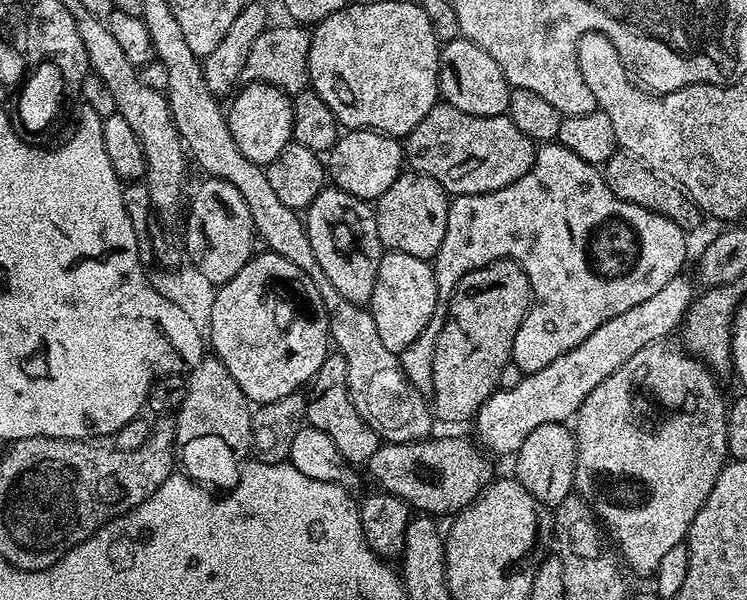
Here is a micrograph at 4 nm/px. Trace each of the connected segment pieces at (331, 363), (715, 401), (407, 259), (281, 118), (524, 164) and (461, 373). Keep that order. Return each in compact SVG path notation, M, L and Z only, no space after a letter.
M339 354L327 356L310 391L312 391L312 401L308 404L308 410L306 409L307 423L326 434L351 465L367 465L368 460L382 445L382 441L374 434L374 430L370 430L370 426L366 426L366 422L362 422L358 410L354 410L354 402L350 398L346 378L346 362Z
M661 342L638 350L606 382L590 390L576 411L575 491L591 504L629 569L655 573L670 546L685 543L698 510L710 498L710 490L714 490L714 482L718 482L718 474L730 456L724 430L729 405L720 408L723 397L716 396L716 388L700 364L680 356L676 343Z
M385 251L378 266L378 278L370 311L374 318L374 326L378 326L378 335L382 337L386 350L397 354L405 352L433 323L436 304L440 303L434 267L429 261L401 252Z
M250 82L245 86L247 87L241 87L231 97L230 103L232 105L226 108L230 134L234 138L238 150L242 150L242 154L250 163L269 166L287 151L289 144L293 143L294 114L292 113L292 100L284 104L289 93L269 84Z
M440 102L435 108L414 126L414 130L403 141L404 158L411 171L420 173L421 176L434 178L444 187L445 192L453 197L458 196L484 196L487 192L497 192L523 178L536 160L534 141L526 138L518 126L509 116L471 116L462 114L454 106Z
M498 260L483 270L469 272L456 285L456 294L450 301L452 313L439 329L434 354L434 378L431 395L434 400L434 416L444 424L464 424L473 419L480 407L500 388L502 370L513 359L516 348L516 335L528 316L528 310L534 303L532 287L515 260Z

